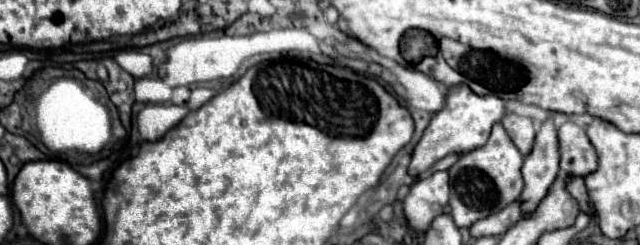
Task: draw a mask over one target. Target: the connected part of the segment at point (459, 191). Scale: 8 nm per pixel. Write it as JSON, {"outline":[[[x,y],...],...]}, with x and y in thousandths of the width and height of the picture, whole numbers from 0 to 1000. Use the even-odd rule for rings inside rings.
{"outline":[[[773,506],[758,596],[723,629],[702,686],[702,727],[705,727],[702,841],[705,841],[708,906],[717,931],[733,931],[739,906],[770,865],[780,865],[792,833],[805,824],[817,776],[814,669],[817,669],[817,629],[811,629],[789,522],[783,506]]]}

